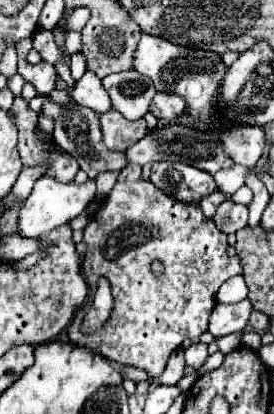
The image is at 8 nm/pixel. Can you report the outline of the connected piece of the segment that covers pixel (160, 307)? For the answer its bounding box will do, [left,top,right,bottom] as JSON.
[68,163,242,379]

